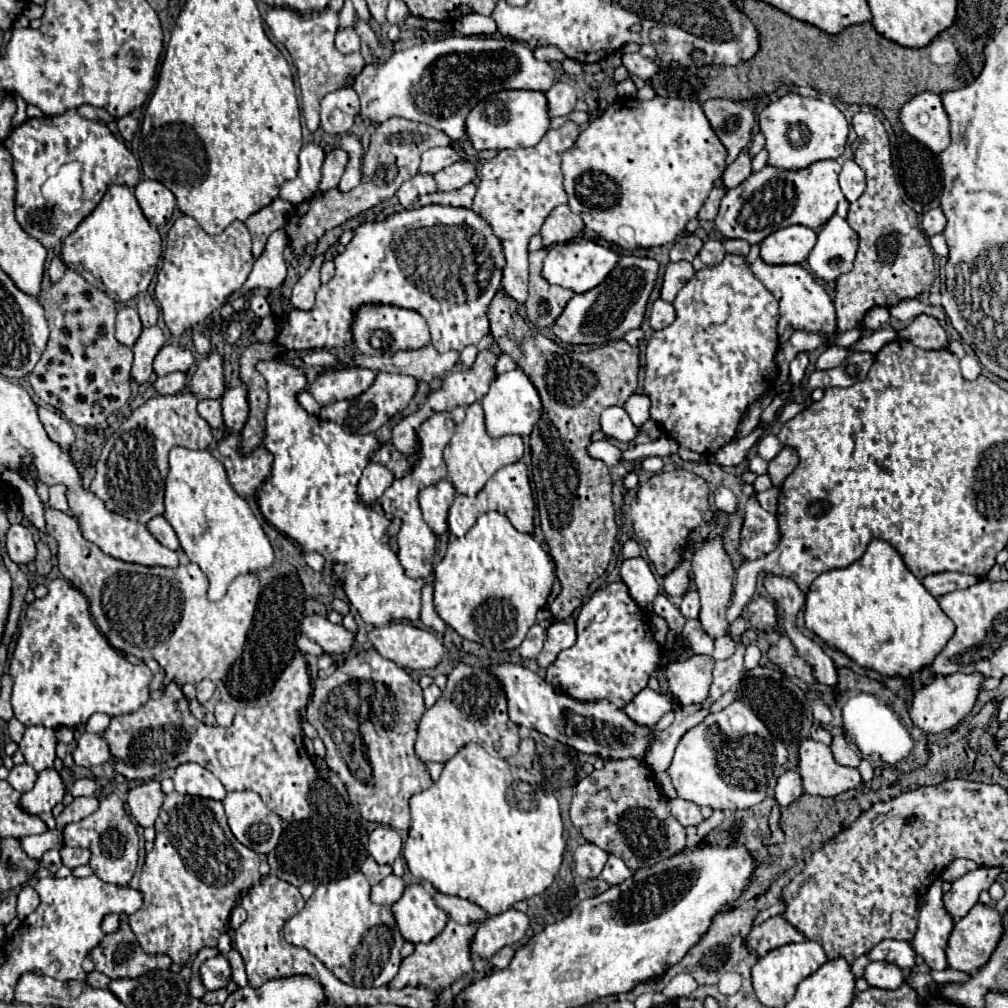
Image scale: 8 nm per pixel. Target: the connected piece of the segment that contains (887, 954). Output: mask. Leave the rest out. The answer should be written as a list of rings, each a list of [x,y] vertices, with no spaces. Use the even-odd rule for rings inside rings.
[[[882,940],[870,950],[870,960],[886,960],[908,972],[916,964],[916,952],[910,942],[904,940]]]

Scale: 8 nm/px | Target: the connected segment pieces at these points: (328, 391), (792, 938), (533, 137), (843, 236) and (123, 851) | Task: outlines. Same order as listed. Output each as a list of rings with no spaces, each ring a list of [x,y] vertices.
[[[348,368],[336,372],[320,374],[314,384],[310,384],[310,394],[320,406],[326,406],[336,400],[350,400],[366,392],[376,374],[366,368]]]
[[[772,916],[764,920],[762,926],[752,928],[752,934],[748,936],[748,946],[752,946],[758,956],[764,956],[768,950],[774,950],[778,946],[804,940],[806,938],[784,916]]]
[[[500,90],[480,100],[466,118],[466,134],[472,146],[480,152],[486,148],[504,150],[518,146],[536,146],[548,132],[548,106],[544,92],[532,90]]]
[[[834,214],[818,232],[816,246],[808,256],[808,266],[818,278],[830,282],[852,270],[856,250],[858,234],[844,218]]]
[[[108,794],[94,814],[86,816],[80,822],[66,824],[62,830],[62,836],[64,836],[64,844],[68,846],[90,848],[92,852],[90,866],[96,870],[98,878],[120,886],[126,886],[130,882],[138,862],[138,834],[124,810],[122,800],[116,794]]]

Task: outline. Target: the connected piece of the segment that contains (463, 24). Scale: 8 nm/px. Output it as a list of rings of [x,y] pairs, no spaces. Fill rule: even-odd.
[[[466,14],[454,24],[454,28],[464,36],[492,36],[496,32],[494,20],[484,14]]]

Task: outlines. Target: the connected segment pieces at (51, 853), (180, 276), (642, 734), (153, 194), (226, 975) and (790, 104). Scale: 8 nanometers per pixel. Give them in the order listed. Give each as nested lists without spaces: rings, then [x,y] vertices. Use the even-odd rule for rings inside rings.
[[[52,849],[45,852],[42,856],[41,864],[51,873],[56,873],[57,870],[62,866],[59,851]]]
[[[180,216],[168,232],[164,264],[158,272],[154,292],[170,334],[180,338],[214,310],[220,310],[226,304],[226,298],[246,282],[252,264],[252,242],[244,222],[234,220],[226,230],[212,236],[204,232],[194,218]]]
[[[500,662],[488,668],[492,676],[502,684],[502,690],[508,700],[508,716],[516,722],[516,708],[524,714],[524,720],[530,722],[532,728],[546,734],[552,740],[568,744],[578,752],[602,756],[604,760],[620,760],[620,758],[638,758],[642,760],[650,746],[650,730],[632,722],[620,708],[610,702],[576,702],[566,694],[556,694],[552,684],[542,680],[532,670],[512,664]],[[596,710],[596,720],[594,720]],[[580,720],[580,724],[576,722]]]
[[[142,180],[134,188],[136,200],[148,218],[152,226],[162,226],[172,218],[172,212],[176,208],[174,194],[156,180]]]
[[[218,954],[214,958],[208,958],[202,968],[202,982],[206,986],[206,990],[218,990],[218,988],[226,988],[226,984],[230,982],[230,964],[226,960],[226,956]]]
[[[786,94],[770,104],[766,104],[758,114],[758,128],[766,138],[766,150],[768,150],[768,166],[776,170],[802,170],[818,160],[838,158],[842,156],[848,140],[848,122],[844,114],[832,104],[830,98],[806,98],[800,94]]]

